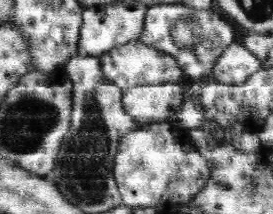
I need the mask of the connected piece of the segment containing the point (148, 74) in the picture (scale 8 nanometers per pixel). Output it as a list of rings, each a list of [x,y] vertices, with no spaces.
[[[139,40],[121,44],[98,57],[103,78],[123,91],[138,85],[185,81],[184,69],[173,56],[152,48],[150,45],[145,45]]]

